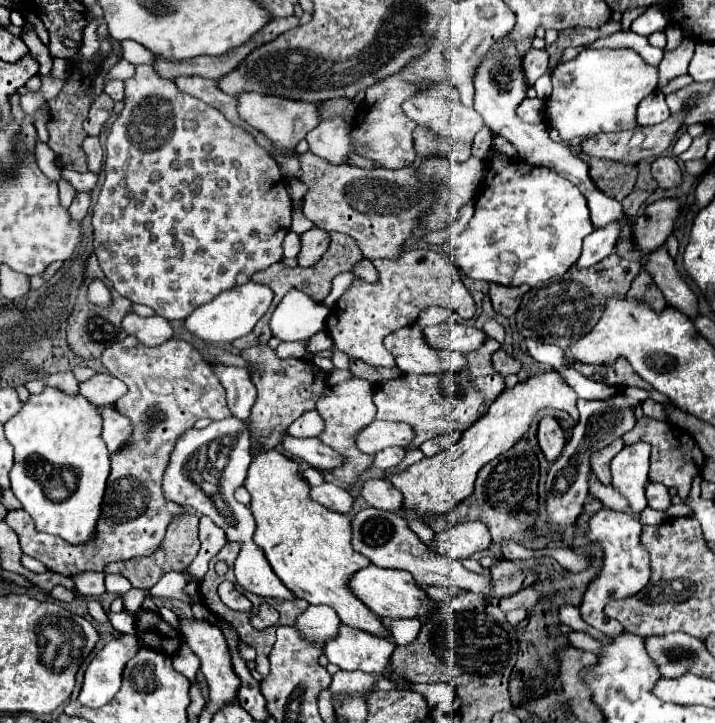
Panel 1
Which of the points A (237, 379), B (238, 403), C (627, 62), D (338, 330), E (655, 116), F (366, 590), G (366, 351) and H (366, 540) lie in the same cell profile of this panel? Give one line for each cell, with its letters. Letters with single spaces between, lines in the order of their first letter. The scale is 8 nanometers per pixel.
A B
C
D G
E
F
H

